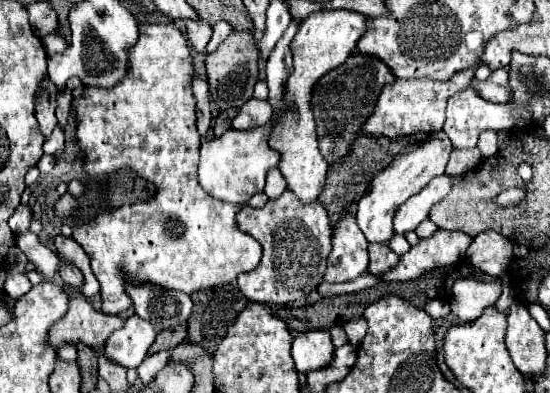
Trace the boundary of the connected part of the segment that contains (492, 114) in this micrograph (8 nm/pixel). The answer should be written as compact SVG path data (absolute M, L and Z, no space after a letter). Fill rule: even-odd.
M467 87L465 91L453 95L447 103L447 121L443 131L451 139L455 149L471 149L477 145L477 139L483 131L503 131L513 129L513 125L521 119L531 119L531 107L529 105L515 105L515 103L491 103L485 101L473 87Z

